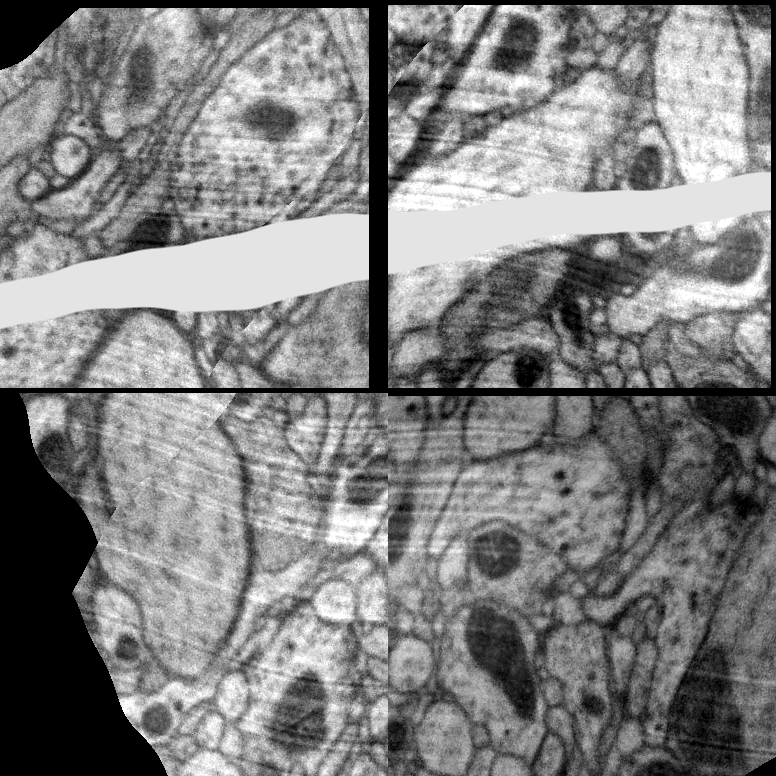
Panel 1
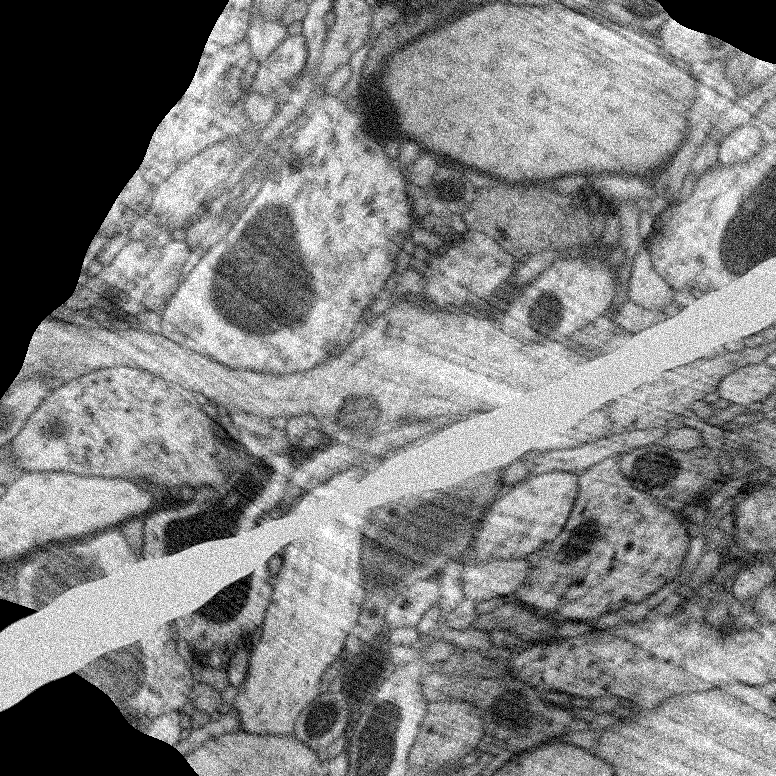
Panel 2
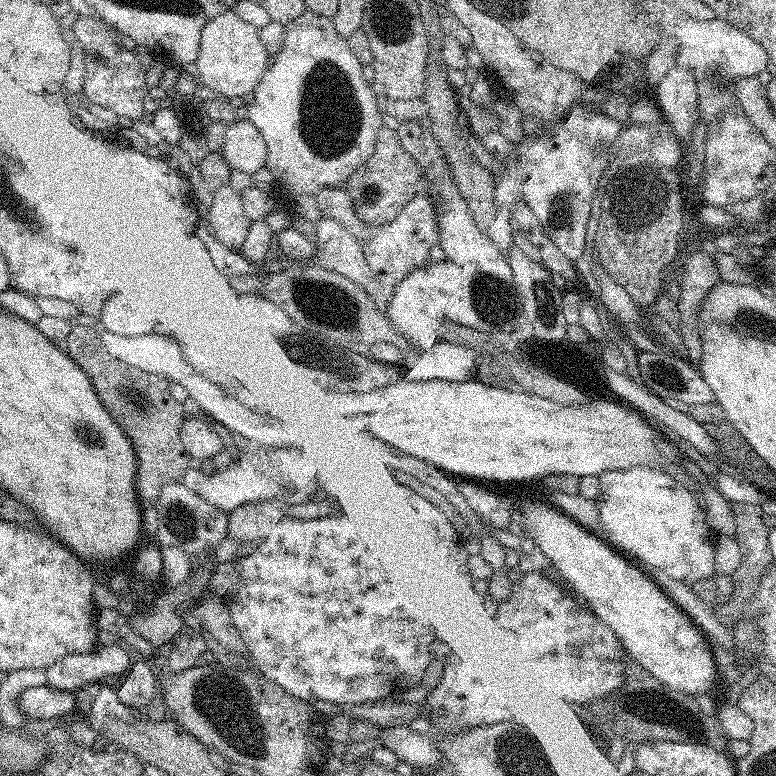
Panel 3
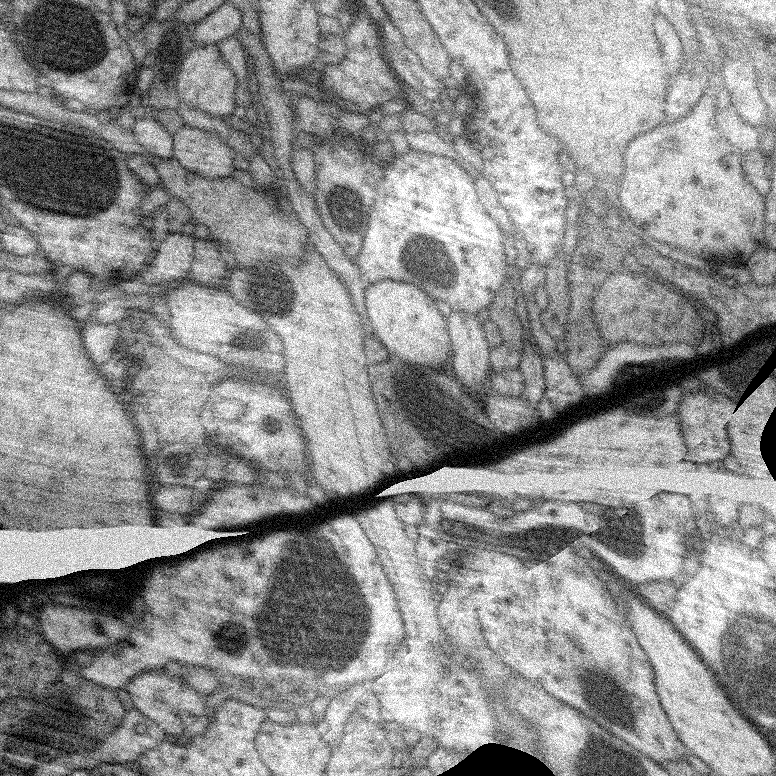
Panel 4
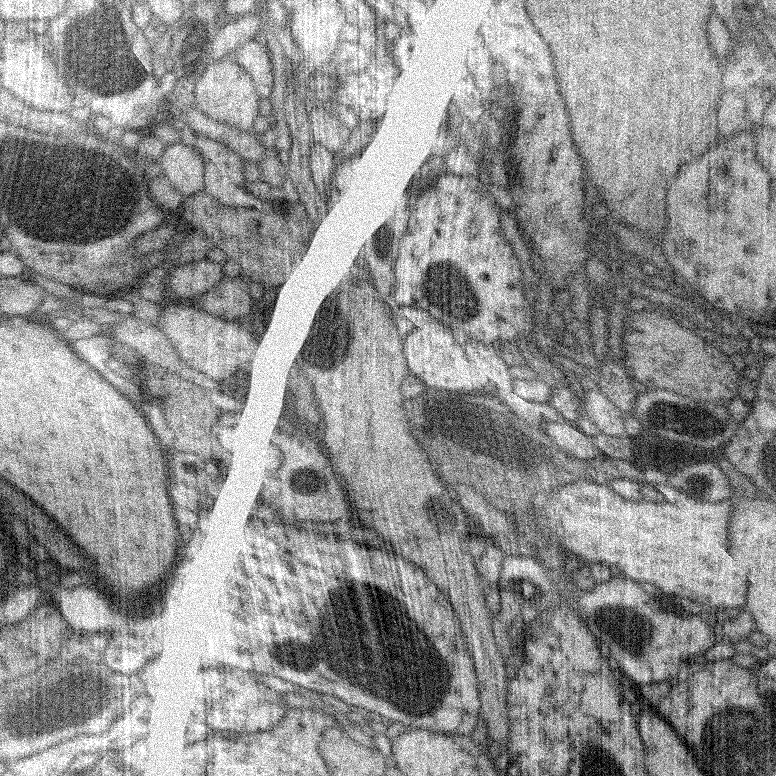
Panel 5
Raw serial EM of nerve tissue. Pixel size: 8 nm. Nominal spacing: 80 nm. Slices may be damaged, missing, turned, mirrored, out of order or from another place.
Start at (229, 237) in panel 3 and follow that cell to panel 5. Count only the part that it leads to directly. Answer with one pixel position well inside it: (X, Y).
(228, 302)

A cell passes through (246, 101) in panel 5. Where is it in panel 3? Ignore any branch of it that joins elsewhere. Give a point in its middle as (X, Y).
(231, 60)

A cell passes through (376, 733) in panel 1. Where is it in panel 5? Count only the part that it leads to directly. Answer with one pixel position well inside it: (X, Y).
(181, 165)

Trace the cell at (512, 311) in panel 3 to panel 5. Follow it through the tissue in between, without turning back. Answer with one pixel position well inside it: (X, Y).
(440, 362)

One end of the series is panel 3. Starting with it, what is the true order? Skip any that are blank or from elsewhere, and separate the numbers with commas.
3, 1, 2, 4, 5

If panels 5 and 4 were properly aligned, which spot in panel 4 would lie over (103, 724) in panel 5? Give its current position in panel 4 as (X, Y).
(96, 739)

